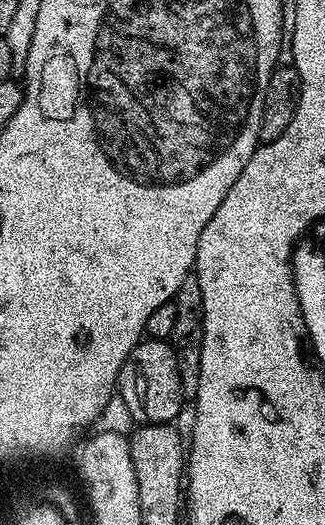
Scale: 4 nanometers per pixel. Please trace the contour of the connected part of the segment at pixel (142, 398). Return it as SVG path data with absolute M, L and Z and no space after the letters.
M143 339L128 355L118 376L116 393L123 397L133 420L142 425L169 425L177 422L184 398L180 387L174 346L169 340Z

